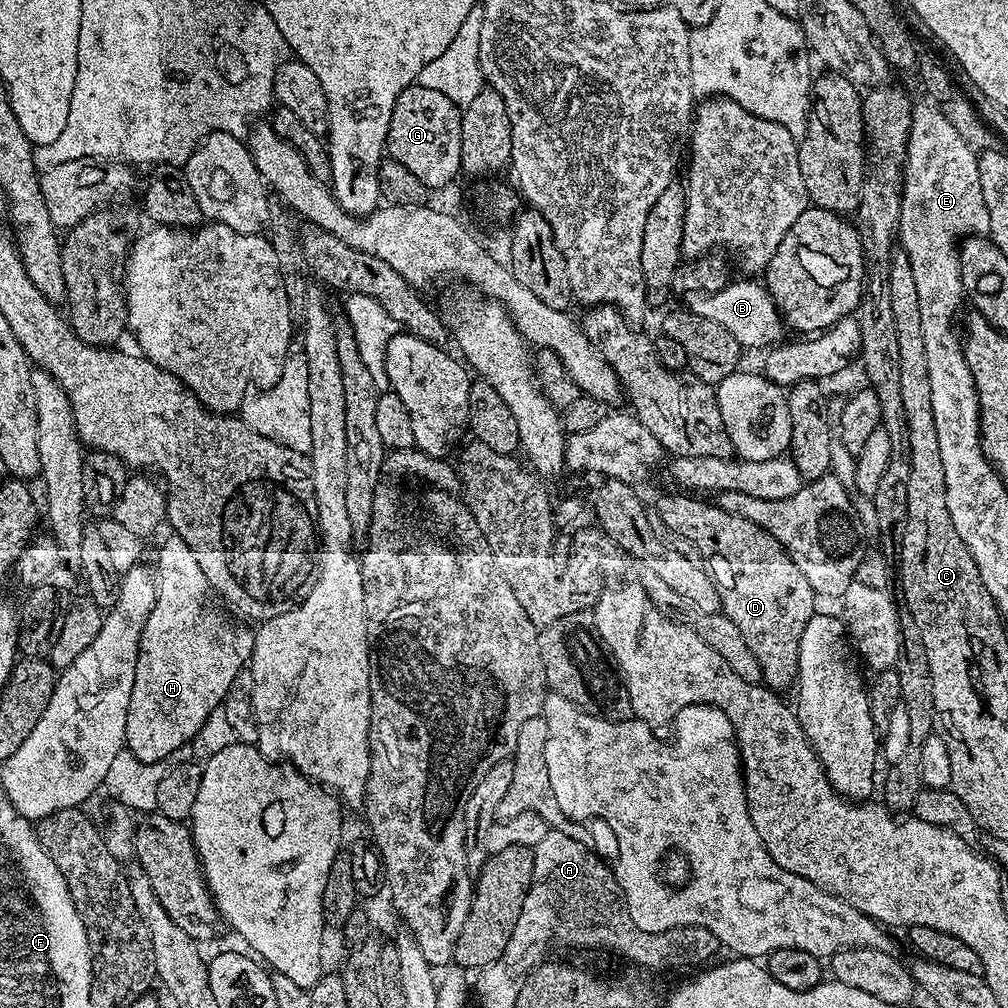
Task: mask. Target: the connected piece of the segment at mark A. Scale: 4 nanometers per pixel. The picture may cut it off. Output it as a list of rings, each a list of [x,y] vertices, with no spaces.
[[[549,830],[546,838],[536,844],[532,885],[526,894],[526,902],[522,902],[522,914],[518,914],[518,922],[514,922],[514,934],[504,951],[503,961],[511,969],[535,968],[549,955],[548,947],[552,940],[557,940],[560,944],[578,944],[582,948],[600,948],[603,944],[609,944],[620,952],[629,952],[642,967],[653,968],[656,972],[668,972],[671,968],[695,969],[717,959],[716,951],[721,951],[722,946],[718,938],[714,938],[714,934],[710,934],[710,930],[705,928],[682,926],[665,932],[638,932],[634,922],[628,918],[624,892],[620,889],[615,871],[609,865],[607,868],[588,846],[585,841],[575,840],[570,838],[570,834],[555,830]]]

